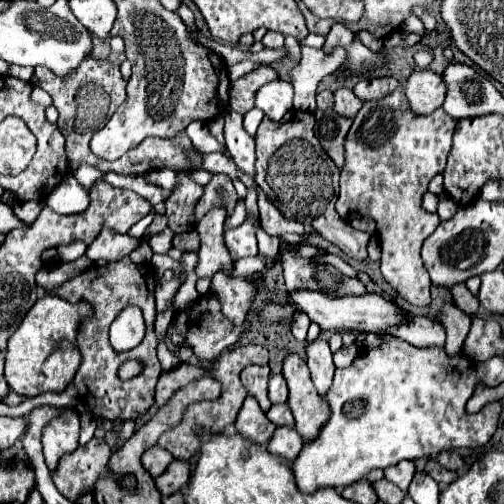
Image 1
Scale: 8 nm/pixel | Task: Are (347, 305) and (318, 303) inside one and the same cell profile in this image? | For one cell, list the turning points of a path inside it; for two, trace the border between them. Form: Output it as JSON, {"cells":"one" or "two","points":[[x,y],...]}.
{"cells":"one","points":[[333,307]]}

